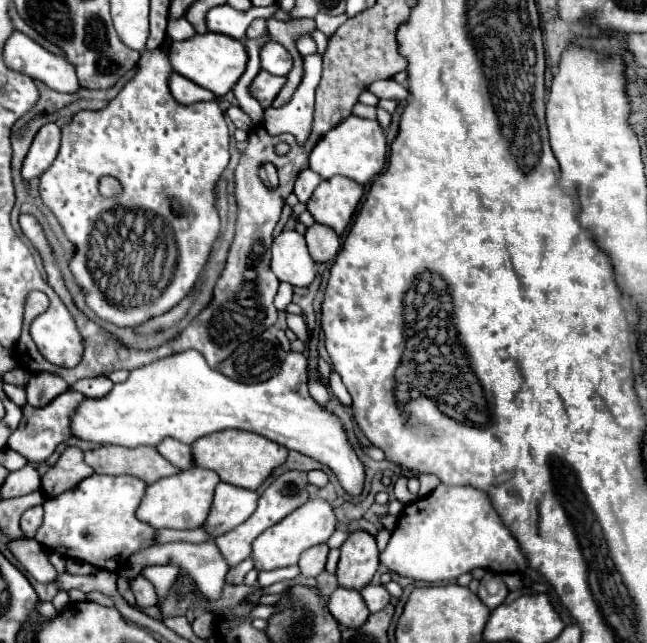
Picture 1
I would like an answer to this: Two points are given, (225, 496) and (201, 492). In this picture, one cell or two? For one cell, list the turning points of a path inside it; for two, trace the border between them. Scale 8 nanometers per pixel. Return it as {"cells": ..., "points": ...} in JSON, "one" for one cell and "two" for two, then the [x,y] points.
{"cells":"two","points":[[202,527],[210,512],[216,485],[221,482]]}

